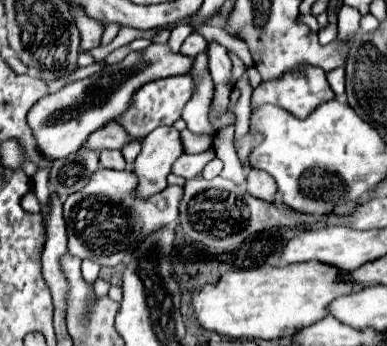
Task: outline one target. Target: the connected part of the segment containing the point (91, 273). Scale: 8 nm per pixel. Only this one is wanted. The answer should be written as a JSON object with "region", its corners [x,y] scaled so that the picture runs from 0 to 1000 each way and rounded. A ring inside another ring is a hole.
{"region":[[[227,749],[212,754],[212,795],[217,795],[217,806],[222,806],[233,824],[248,812],[253,783],[258,783],[258,766],[253,766],[253,760],[238,760],[238,754],[227,754]]]}

